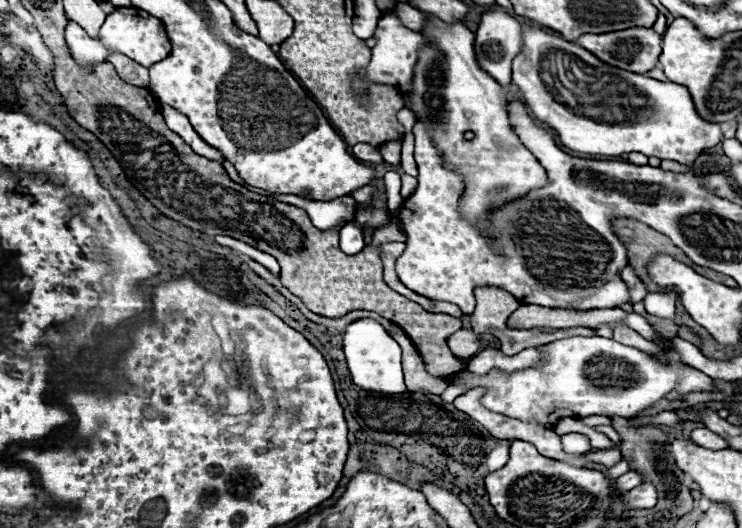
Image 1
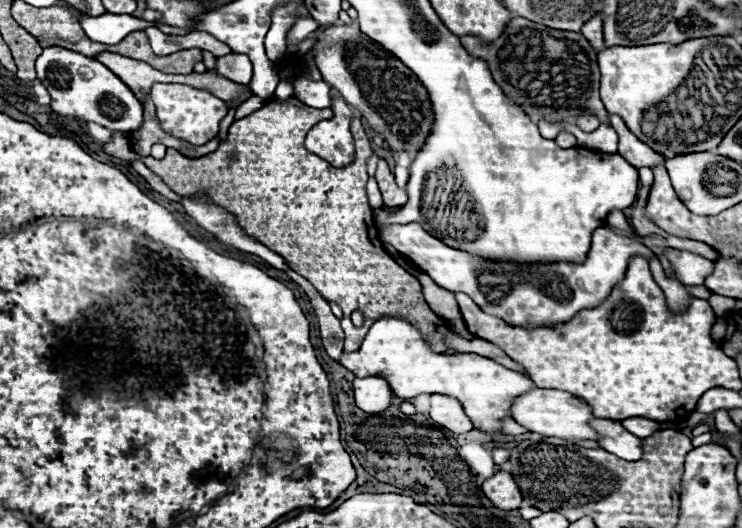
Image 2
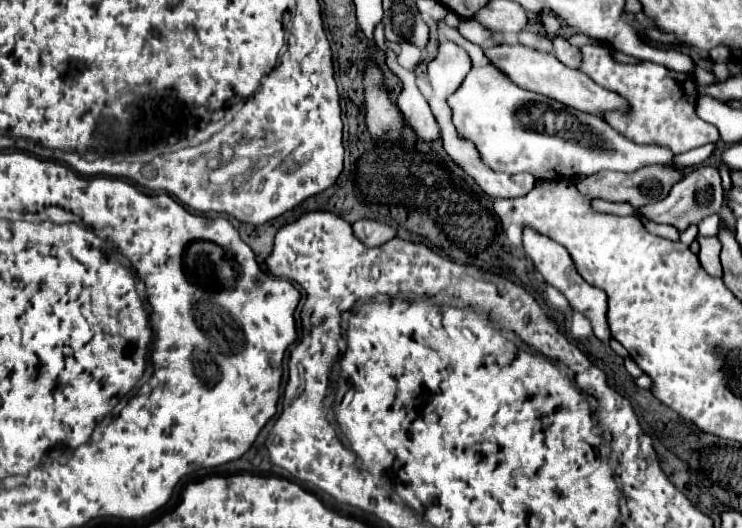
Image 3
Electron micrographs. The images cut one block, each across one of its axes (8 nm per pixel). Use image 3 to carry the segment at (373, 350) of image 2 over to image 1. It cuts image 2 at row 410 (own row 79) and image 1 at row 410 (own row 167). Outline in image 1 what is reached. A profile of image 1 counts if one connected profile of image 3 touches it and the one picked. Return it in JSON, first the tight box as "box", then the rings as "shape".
{"box":[450,336,714,430],"shape":[[[602,336],[554,340],[540,346],[540,352],[544,356],[544,364],[538,368],[532,366],[516,372],[492,368],[486,376],[460,370],[450,376],[450,384],[462,384],[466,392],[472,388],[484,388],[486,394],[482,396],[482,404],[490,412],[512,416],[516,420],[532,420],[548,430],[554,430],[562,418],[570,416],[634,418],[638,412],[652,408],[652,404],[668,398],[672,392],[676,392],[678,398],[684,398],[690,392],[714,390],[714,380],[692,366],[680,362],[660,362],[638,348],[618,344]]]}

